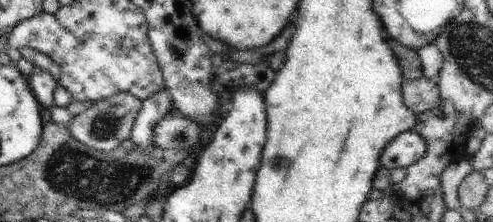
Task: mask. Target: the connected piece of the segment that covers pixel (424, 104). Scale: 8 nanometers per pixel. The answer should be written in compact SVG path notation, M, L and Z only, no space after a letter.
M435 78L408 80L402 85L403 102L410 111L421 114L433 110L440 101L438 84Z

